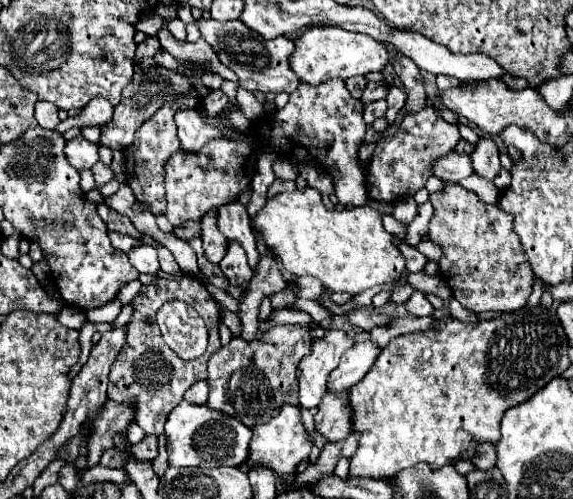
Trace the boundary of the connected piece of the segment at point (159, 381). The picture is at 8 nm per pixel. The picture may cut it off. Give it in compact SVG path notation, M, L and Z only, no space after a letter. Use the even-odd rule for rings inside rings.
M153 280L151 284L143 286L141 292L133 298L133 306L135 306L135 314L129 322L127 344L123 346L123 350L117 356L117 360L111 368L111 374L109 374L109 380L111 380L109 382L109 398L115 402L133 402L135 410L137 410L135 420L145 430L145 434L161 436L163 424L165 424L169 412L183 400L185 388L189 388L197 380L207 378L207 360L213 352L217 352L221 348L219 332L217 332L219 310L217 310L215 300L207 294L205 286L201 282L197 284L197 280ZM175 298L191 304L199 312L199 316L207 322L207 328L209 328L207 352L201 358L191 360L191 362L181 360L173 350L169 350L157 328L157 320L155 320L157 310L161 308L161 304L175 300ZM147 388L157 388L157 392L153 390L153 396L157 394L157 398L153 398L151 404L147 402Z

